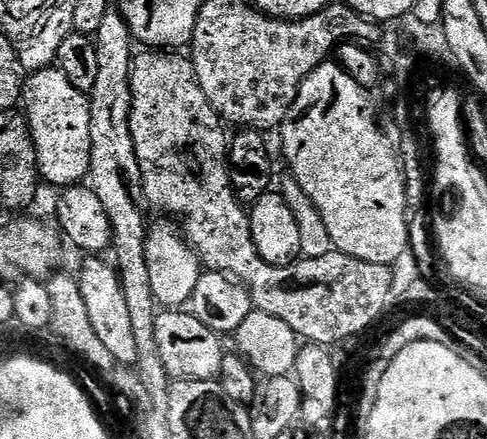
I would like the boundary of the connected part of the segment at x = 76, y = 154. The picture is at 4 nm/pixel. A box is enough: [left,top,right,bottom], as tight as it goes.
[22,66,91,188]

